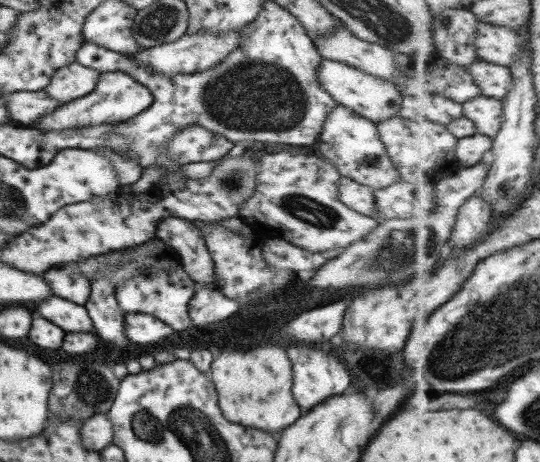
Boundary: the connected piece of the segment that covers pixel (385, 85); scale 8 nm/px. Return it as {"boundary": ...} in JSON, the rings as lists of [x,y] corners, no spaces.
{"boundary":[[[321,58],[316,69],[317,82],[320,87],[325,90],[336,104],[347,107],[350,111],[360,115],[360,117],[377,124],[384,121],[384,119],[396,116],[399,112],[402,95],[392,81],[375,75],[368,75],[362,70],[326,58]]]}

